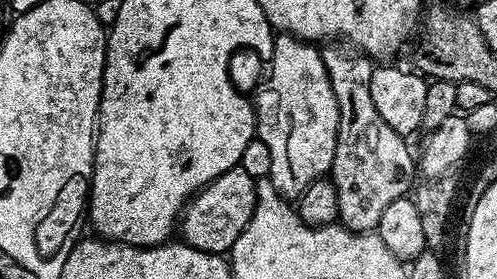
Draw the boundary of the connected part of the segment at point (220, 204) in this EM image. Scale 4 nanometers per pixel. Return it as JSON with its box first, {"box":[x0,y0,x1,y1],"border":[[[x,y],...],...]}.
{"box":[180,167,258,253],"border":[[[242,167],[233,168],[211,184],[205,184],[190,198],[180,217],[180,236],[188,246],[204,252],[229,253],[230,247],[240,238],[244,226],[252,222],[258,198],[258,180]]]}

